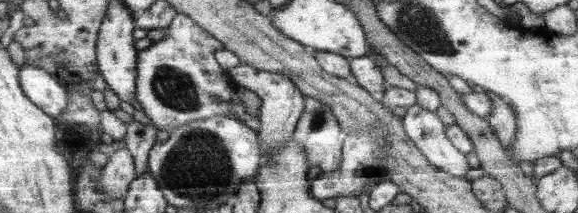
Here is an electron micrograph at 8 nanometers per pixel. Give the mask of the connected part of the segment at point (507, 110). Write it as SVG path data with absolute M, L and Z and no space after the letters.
M487 89L485 91L495 103L493 112L488 116L488 121L490 121L494 133L500 138L502 145L508 151L508 147L511 147L517 140L516 134L518 134L514 108L502 96L487 91Z

